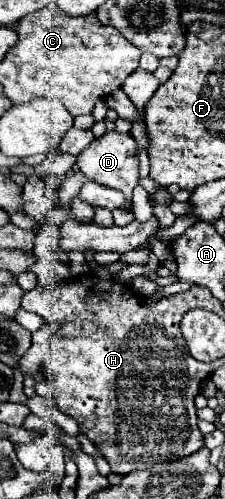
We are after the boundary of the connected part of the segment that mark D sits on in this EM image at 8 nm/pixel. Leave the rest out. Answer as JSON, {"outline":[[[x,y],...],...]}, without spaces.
{"outline":[[[105,132],[101,138],[95,138],[79,156],[77,156],[79,170],[93,182],[103,184],[107,188],[115,188],[125,194],[127,200],[131,200],[133,189],[139,183],[139,162],[135,158],[135,140],[131,134],[119,134],[119,132]]]}

